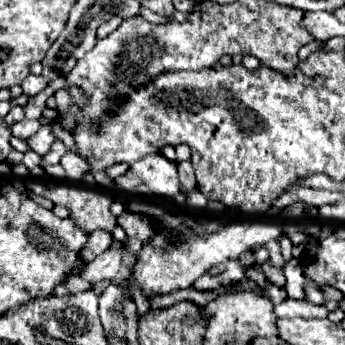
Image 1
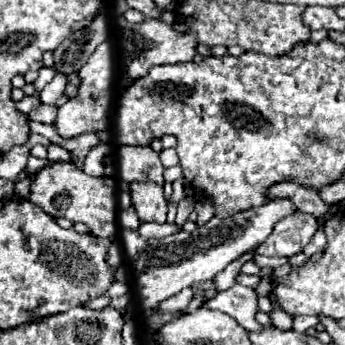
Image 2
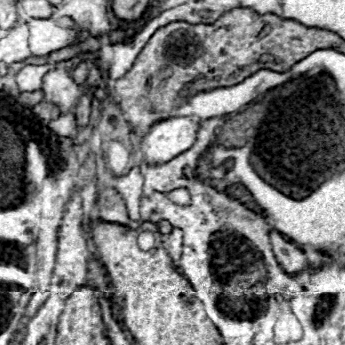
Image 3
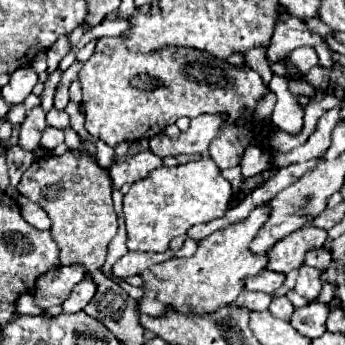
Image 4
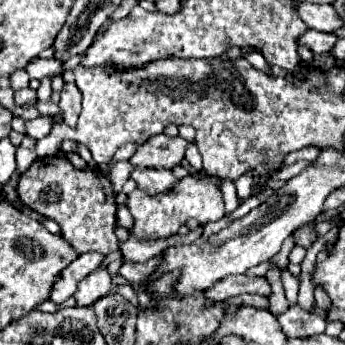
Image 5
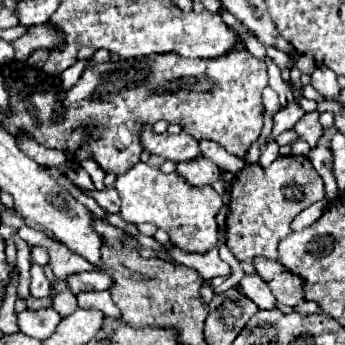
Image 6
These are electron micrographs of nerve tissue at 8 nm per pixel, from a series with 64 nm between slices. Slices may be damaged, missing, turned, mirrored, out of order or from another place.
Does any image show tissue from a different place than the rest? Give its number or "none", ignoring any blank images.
3

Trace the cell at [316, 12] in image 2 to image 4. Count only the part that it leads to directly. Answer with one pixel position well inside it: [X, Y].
[304, 7]

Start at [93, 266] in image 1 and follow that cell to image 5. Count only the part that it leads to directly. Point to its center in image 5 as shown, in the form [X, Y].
[99, 283]

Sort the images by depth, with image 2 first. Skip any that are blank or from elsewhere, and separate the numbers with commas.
2, 1, 5, 6, 4

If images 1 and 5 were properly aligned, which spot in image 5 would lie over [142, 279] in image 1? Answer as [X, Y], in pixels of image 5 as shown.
[140, 292]

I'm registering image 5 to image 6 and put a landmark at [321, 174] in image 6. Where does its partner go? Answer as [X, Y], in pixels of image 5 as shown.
[23, 174]

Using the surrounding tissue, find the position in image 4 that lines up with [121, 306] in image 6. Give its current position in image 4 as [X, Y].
[223, 306]

